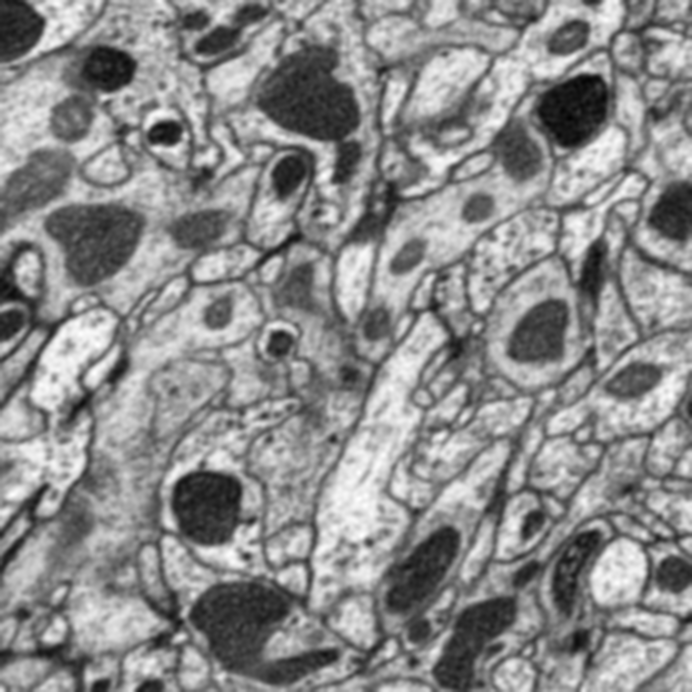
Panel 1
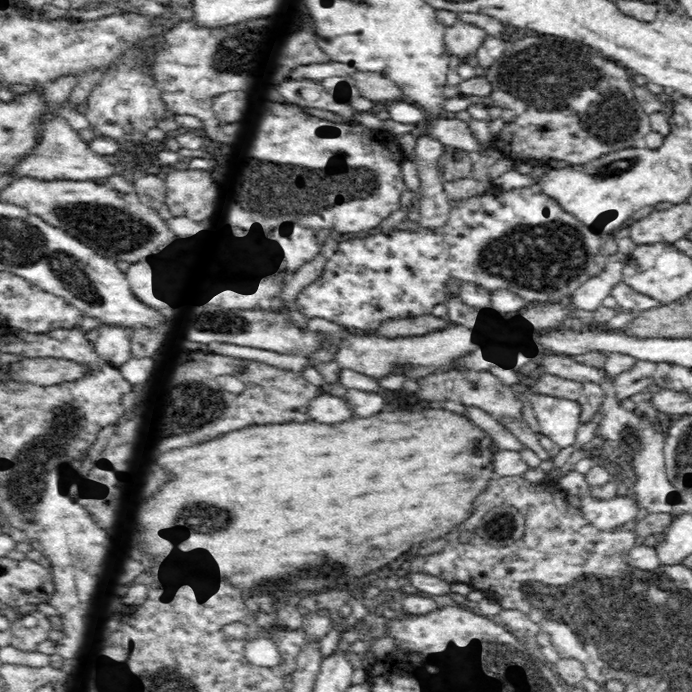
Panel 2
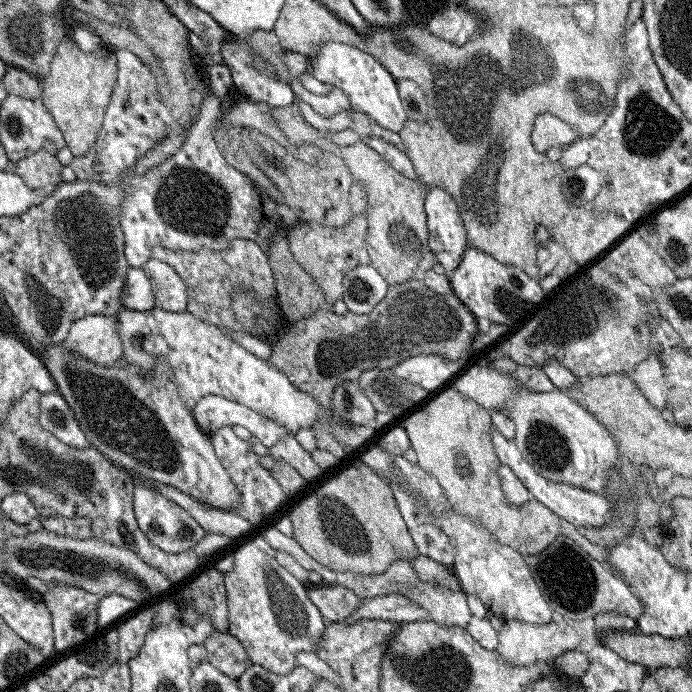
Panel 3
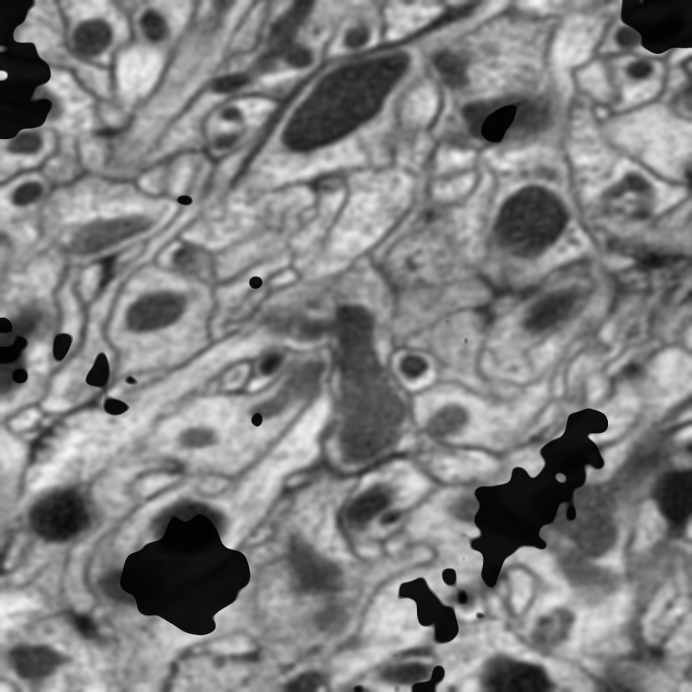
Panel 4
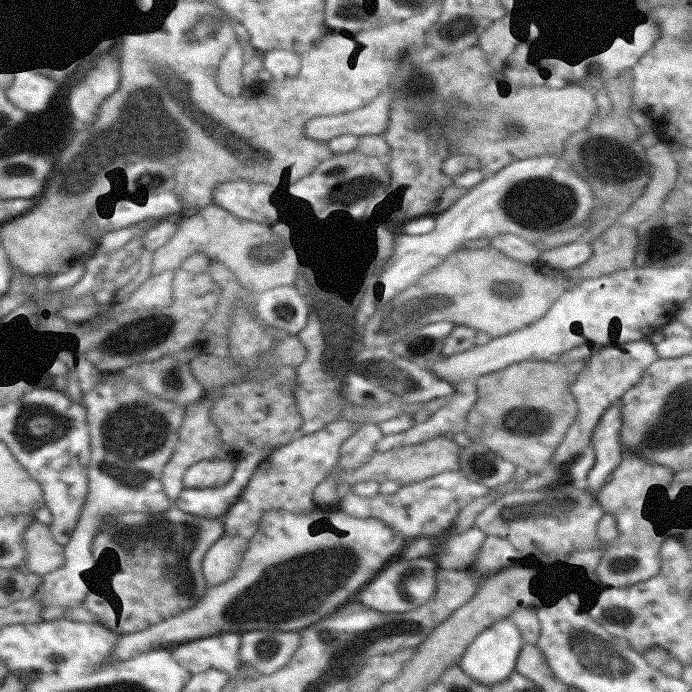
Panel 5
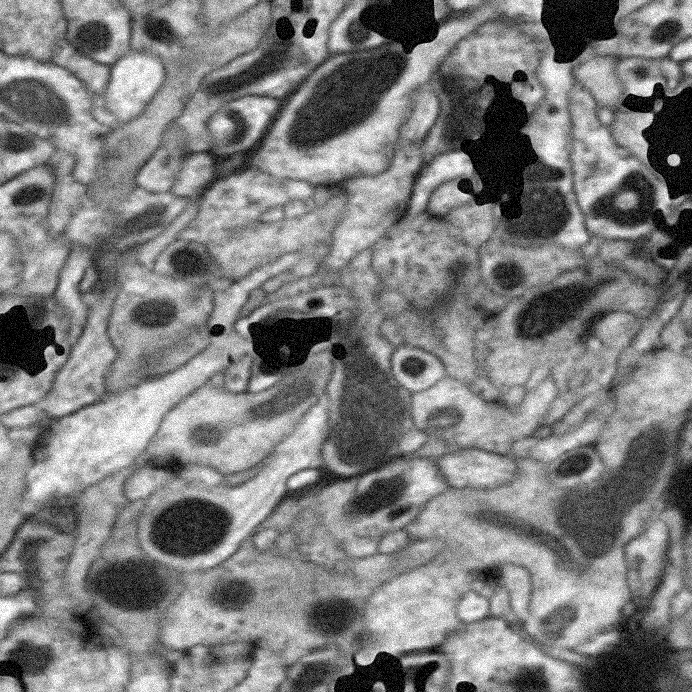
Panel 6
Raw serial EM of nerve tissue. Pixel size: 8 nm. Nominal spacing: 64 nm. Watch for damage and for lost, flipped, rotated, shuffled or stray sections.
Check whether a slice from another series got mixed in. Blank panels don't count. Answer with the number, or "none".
2

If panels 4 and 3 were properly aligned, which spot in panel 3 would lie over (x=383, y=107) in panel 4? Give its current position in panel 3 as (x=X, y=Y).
(x=114, y=375)

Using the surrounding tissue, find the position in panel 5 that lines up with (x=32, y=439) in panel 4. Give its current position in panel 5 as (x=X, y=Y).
(x=673, y=324)

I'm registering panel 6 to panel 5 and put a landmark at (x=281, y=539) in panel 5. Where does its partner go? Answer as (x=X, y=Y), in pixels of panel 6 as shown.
(x=367, y=144)

